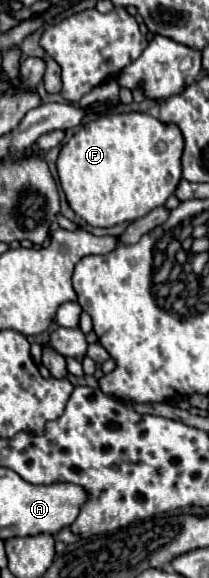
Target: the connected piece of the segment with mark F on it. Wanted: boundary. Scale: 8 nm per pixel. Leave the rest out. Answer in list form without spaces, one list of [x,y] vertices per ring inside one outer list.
[[[108,114],[84,124],[62,146],[56,170],[76,216],[90,226],[112,228],[146,216],[174,194],[180,182],[182,148],[180,130],[164,126],[150,114]]]

